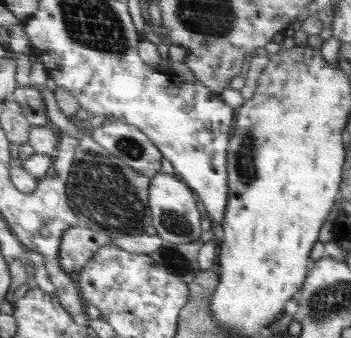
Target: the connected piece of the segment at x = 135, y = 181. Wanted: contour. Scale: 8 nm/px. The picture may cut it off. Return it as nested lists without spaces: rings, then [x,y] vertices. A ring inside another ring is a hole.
[[[30,54],[30,86],[38,87],[46,104],[46,115],[59,131],[78,139],[74,150],[75,159],[65,189],[69,205],[79,226],[108,233],[112,241],[124,242],[122,235],[138,237],[152,229],[151,209],[151,179],[145,174],[138,173],[135,169],[124,165],[117,157],[108,153],[99,142],[92,138],[88,131],[83,131],[79,126],[70,123],[69,118],[62,113],[54,97],[50,77],[40,57]]]

